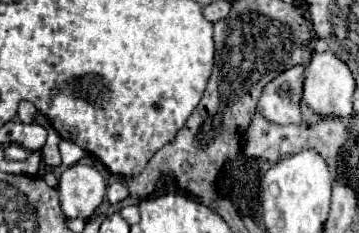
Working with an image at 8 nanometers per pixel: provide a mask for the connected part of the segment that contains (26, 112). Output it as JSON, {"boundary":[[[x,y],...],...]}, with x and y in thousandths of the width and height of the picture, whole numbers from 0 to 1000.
{"boundary":[[[75,429],[53,438],[53,481],[47,481],[47,498],[53,498],[53,515],[58,515],[64,532],[86,532],[97,481],[103,481],[97,446],[86,446],[86,438],[75,438]]]}

